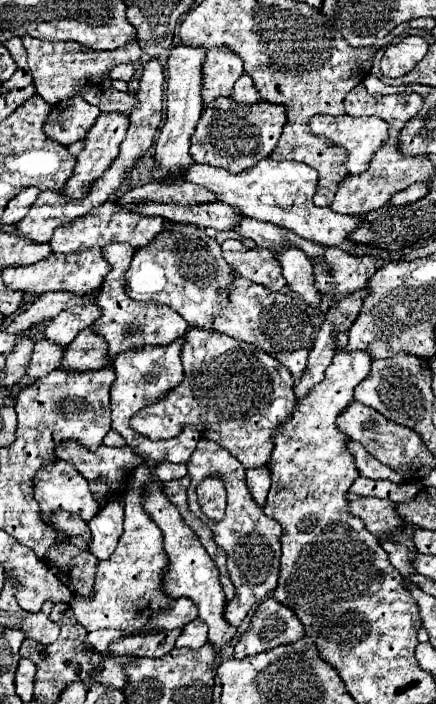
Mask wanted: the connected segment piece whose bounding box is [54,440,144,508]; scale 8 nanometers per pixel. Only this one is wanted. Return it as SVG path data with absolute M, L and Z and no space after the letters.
M64 440L64 442L58 444L58 448L54 452L56 452L56 456L60 460L72 462L82 472L82 476L88 480L90 490L96 496L96 502L98 502L100 508L104 508L106 504L118 500L122 490L126 490L126 478L134 472L134 468L144 464L144 460L138 454L134 454L128 446L124 446L124 448L108 448L108 446L102 444L96 450L88 450L88 448L80 446L78 442Z

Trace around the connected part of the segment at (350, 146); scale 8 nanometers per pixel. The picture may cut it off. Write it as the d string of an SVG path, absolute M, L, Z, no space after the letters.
M314 116L310 120L310 128L312 134L322 136L332 140L336 146L346 148L348 152L348 160L346 160L346 168L350 170L350 174L362 174L368 170L368 164L372 160L372 154L380 150L380 144L384 144L384 140L388 138L388 124L384 124L380 118L376 116L366 116L366 118L352 118L352 116Z

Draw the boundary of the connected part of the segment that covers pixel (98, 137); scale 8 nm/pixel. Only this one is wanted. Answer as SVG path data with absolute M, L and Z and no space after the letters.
M100 114L98 116L96 124L88 130L88 134L84 138L84 150L76 156L74 172L62 190L68 200L80 200L90 192L92 182L96 182L104 174L104 170L114 162L114 158L118 156L120 144L126 136L126 130L128 130L128 118L124 114Z

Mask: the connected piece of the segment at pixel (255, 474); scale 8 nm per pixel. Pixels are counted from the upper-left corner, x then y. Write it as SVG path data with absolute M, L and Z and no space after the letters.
M256 468L256 470L246 470L246 484L248 490L252 494L252 498L256 500L256 504L264 506L266 504L266 496L270 490L270 476L266 468Z

